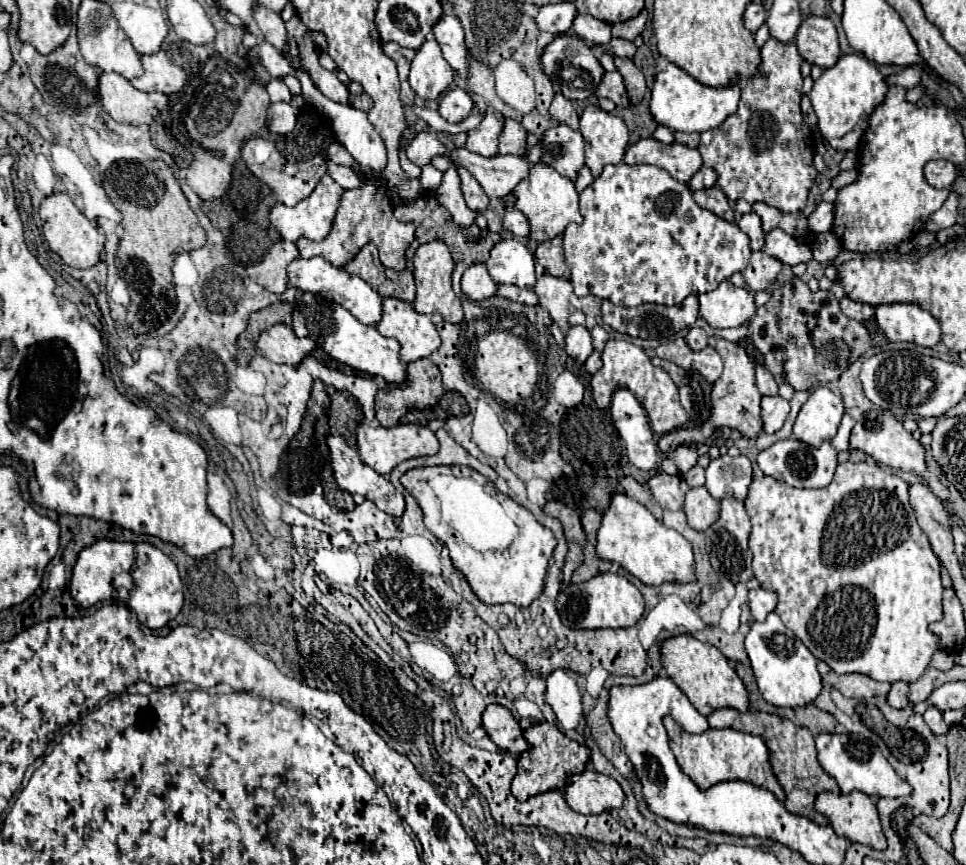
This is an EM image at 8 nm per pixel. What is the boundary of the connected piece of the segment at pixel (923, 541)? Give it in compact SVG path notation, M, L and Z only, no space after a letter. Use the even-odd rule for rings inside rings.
M867 459L863 463L839 463L833 475L833 481L823 487L823 489L795 489L789 487L787 483L779 483L769 477L753 479L749 485L749 493L745 497L745 509L747 515L751 517L751 537L749 537L749 549L753 551L753 571L755 579L761 583L763 589L775 591L779 597L779 603L775 607L775 613L781 617L781 621L795 633L797 639L803 641L803 645L821 661L825 661L835 673L863 673L875 681L905 681L911 683L929 667L933 653L937 651L937 637L927 629L929 623L939 621L943 617L943 607L941 607L941 595L943 595L943 585L941 585L941 575L939 575L939 559L931 551L929 541L925 533L919 529L917 519L913 515L913 509L909 505L907 497L907 483L895 475L893 471L881 469L875 461ZM821 619L823 627L827 627L829 637L825 631L821 633Z

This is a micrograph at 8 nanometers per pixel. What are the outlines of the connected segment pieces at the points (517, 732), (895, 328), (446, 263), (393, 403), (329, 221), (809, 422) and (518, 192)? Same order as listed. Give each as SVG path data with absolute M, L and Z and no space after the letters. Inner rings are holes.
M489 705L483 711L483 729L487 731L489 739L503 751L509 751L513 755L521 755L529 749L523 731L513 717L513 713L503 705Z
M879 305L875 313L879 329L889 341L911 341L923 347L935 347L941 339L941 327L933 315L917 305Z
M441 241L423 243L415 251L413 267L415 267L413 275L415 275L415 285L417 285L417 293L415 293L415 301L413 301L415 311L417 313L429 313L429 315L439 313L449 323L461 323L463 321L461 299L451 289L451 273L453 273L455 263L453 263L453 257L451 257L447 245Z
M417 359L413 363L407 365L407 377L403 383L389 383L387 387L379 389L377 397L375 397L375 413L377 413L377 421L381 423L381 427L393 427L399 423L399 419L411 411L411 409L427 409L431 405L435 405L441 395L445 393L443 383L441 383L441 373L437 369L435 363L431 363L429 359Z
M323 175L307 199L299 201L293 207L277 203L269 213L269 221L279 231L279 235L287 241L297 241L301 235L311 241L321 241L321 239L325 239L325 235L329 233L329 227L333 225L333 215L337 211L337 203L341 201L341 191L343 189L329 175Z
M817 387L801 407L793 425L793 435L811 447L819 447L823 441L835 437L843 413L841 397L829 387Z
M535 163L529 169L529 175L515 185L515 189L511 191L511 195L515 197L515 207L521 213L525 213L525 217L531 223L531 239L535 239L539 243L561 235L571 221L581 223L581 219L583 219L581 213L577 211L577 199L579 199L579 195L575 191L573 181L569 177L557 173L551 165Z

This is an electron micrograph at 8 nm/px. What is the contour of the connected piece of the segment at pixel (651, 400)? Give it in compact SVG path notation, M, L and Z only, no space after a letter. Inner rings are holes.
M623 339L607 341L607 345L603 349L603 367L593 375L591 387L593 387L593 399L601 409L609 407L611 395L619 387L627 387L639 399L643 409L647 411L649 425L657 435L665 435L677 427L683 427L689 421L689 413L679 403L677 385L671 381L671 377L661 367L651 365L649 357L645 355L645 351L641 347L635 347L629 341L623 341Z

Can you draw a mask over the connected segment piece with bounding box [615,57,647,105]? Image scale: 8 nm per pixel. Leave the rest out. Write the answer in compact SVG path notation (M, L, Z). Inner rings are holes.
M615 57L615 67L617 67L617 71L621 73L621 77L625 81L629 103L639 105L643 101L645 91L647 91L645 77L643 77L641 69L637 69L631 59L619 59L619 57Z

